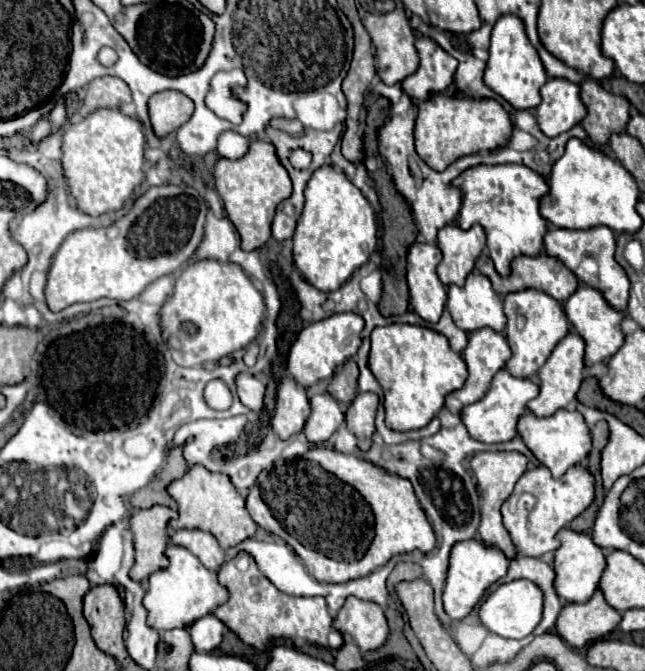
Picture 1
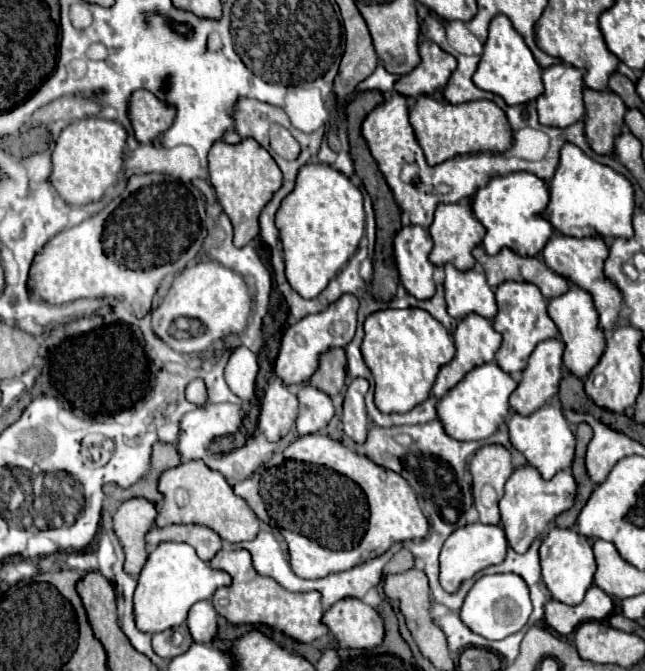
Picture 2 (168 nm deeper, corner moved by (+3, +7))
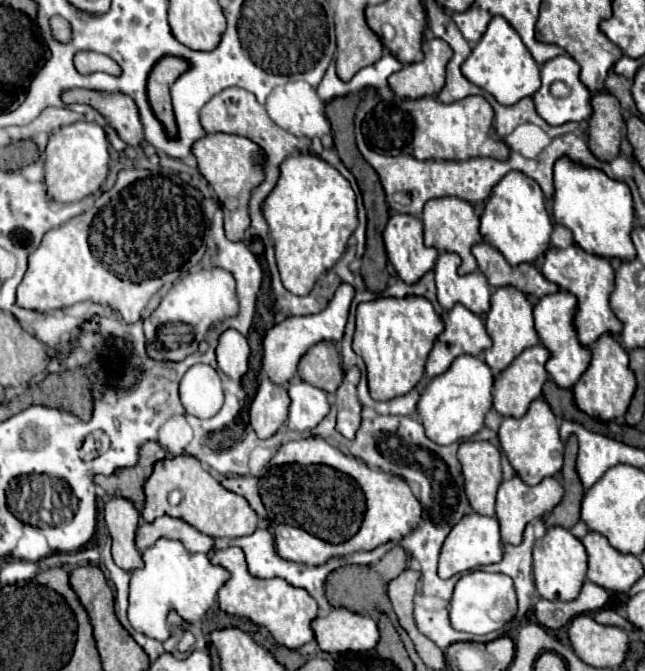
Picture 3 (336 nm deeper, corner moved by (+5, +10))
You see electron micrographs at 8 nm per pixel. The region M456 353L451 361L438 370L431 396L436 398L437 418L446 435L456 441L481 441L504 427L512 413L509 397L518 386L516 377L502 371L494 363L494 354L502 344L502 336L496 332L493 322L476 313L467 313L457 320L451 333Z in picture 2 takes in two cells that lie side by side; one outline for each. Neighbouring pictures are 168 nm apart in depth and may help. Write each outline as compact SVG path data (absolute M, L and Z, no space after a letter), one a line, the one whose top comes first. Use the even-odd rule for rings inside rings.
M467 313L466 317L457 320L457 325L455 325L455 330L451 335L456 346L456 353L451 361L440 367L438 376L435 377L430 395L436 400L444 397L446 392L460 382L468 371L483 365L483 363L491 363L494 359L494 354L500 348L500 344L502 344L502 336L494 329L493 322L476 313Z
M494 361L474 367L460 382L437 400L437 418L446 435L456 441L481 441L504 427L512 413L509 397L518 386L516 377L502 371Z

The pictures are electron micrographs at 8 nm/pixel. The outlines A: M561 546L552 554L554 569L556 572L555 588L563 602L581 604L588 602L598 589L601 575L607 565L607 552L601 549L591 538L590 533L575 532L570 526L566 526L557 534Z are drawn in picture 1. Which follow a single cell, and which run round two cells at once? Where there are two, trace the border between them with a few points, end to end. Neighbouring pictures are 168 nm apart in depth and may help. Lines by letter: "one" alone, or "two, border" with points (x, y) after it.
A: one

